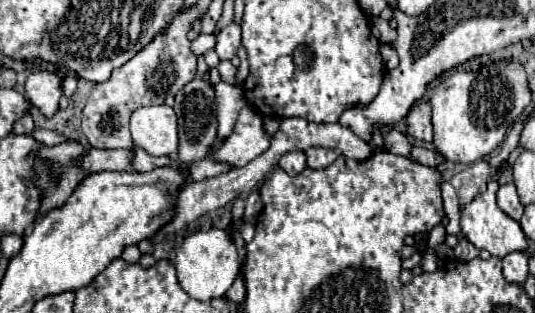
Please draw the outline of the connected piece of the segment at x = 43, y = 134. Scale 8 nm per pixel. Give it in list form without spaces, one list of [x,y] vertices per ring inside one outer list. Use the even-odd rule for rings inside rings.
[[[35,127],[30,136],[33,136],[33,138],[35,138],[39,143],[44,144],[46,146],[54,146],[62,142],[70,141],[62,134],[58,134],[53,131],[37,127]]]

